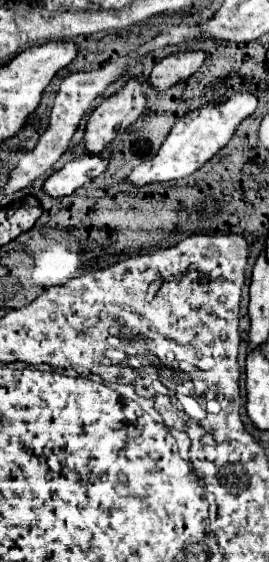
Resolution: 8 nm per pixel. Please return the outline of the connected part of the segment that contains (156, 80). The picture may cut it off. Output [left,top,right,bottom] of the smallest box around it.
[146,52,204,92]

